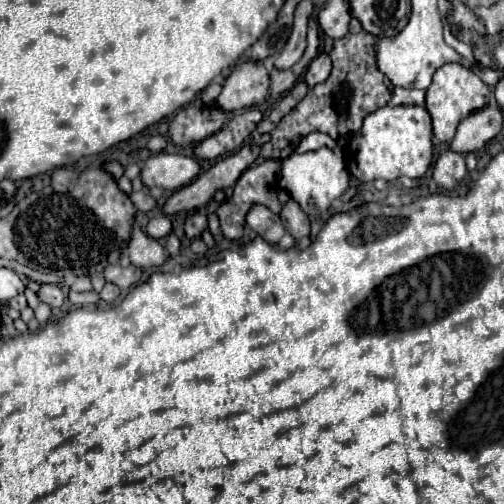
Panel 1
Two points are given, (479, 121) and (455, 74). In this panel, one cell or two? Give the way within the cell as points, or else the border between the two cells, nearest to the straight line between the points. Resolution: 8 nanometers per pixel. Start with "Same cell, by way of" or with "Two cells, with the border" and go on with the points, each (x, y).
Two cells, with the border (455, 135), (461, 120), (467, 119), (467, 116), (470, 116), (474, 111), (479, 111), (483, 106), (492, 101)

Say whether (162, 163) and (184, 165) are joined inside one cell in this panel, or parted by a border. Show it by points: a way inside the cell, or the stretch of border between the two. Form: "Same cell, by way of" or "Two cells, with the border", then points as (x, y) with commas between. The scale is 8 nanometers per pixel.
Same cell, by way of (175, 162)

